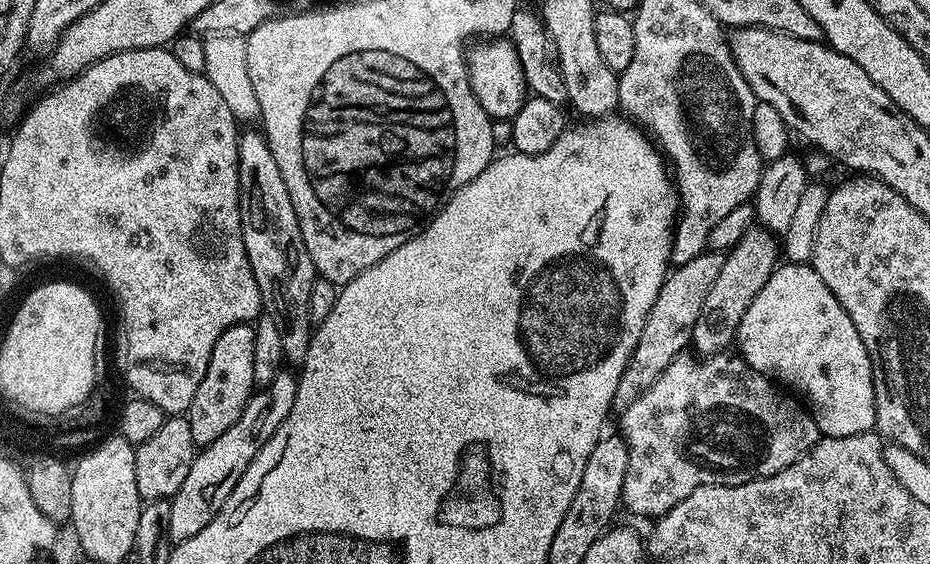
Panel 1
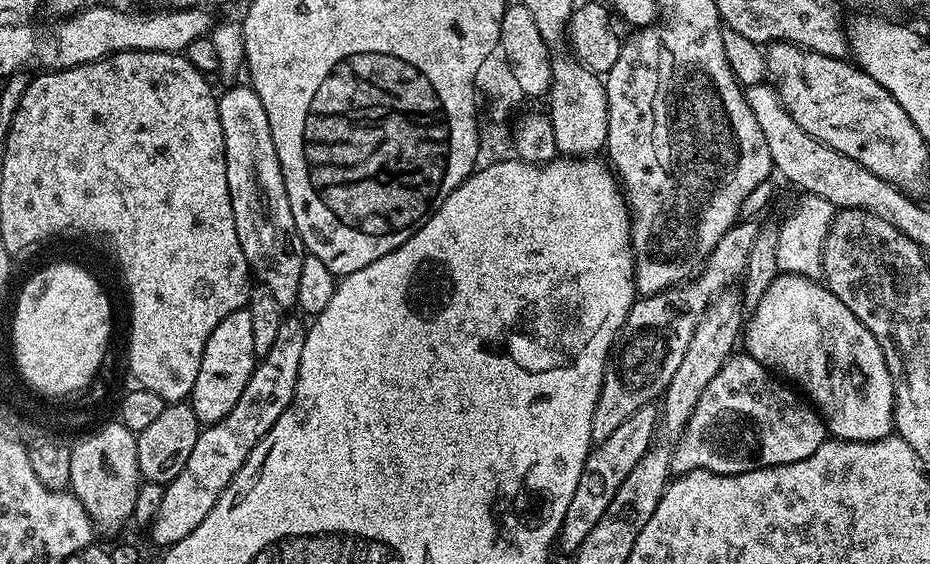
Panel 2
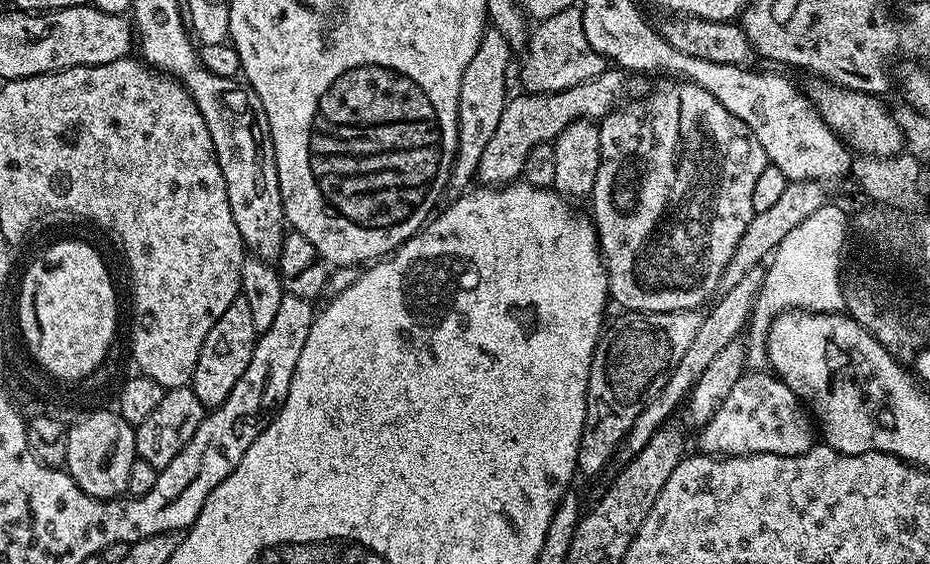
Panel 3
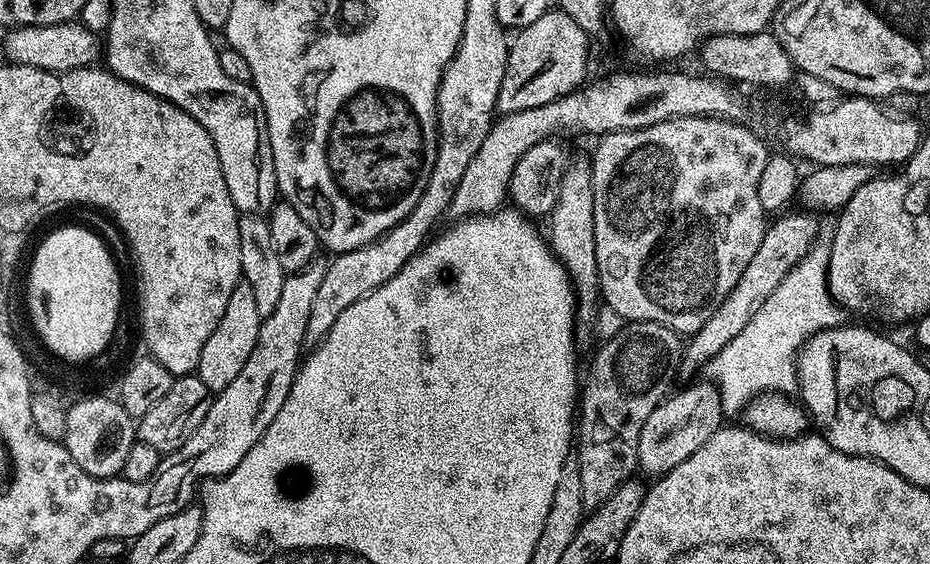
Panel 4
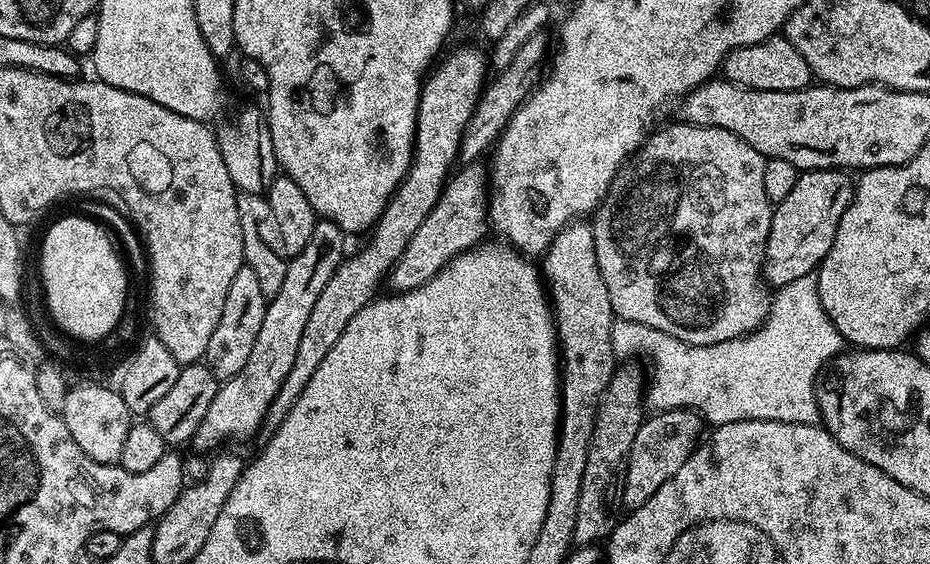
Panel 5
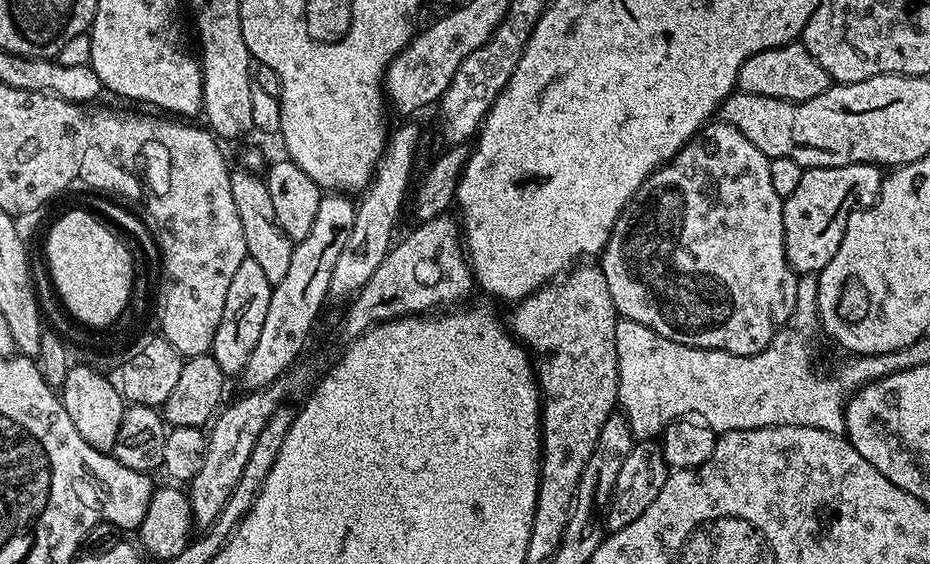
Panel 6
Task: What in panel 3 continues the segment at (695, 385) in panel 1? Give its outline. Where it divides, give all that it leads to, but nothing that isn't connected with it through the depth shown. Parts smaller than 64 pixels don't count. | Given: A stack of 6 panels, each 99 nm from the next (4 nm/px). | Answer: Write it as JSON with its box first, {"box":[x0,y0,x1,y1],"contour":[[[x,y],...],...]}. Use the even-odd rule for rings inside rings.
{"box":[699,370,814,456],"contour":[[[764,370],[745,371],[738,382],[734,382],[734,390],[726,394],[720,409],[699,429],[701,453],[797,456],[814,447],[814,420],[809,409],[779,376],[760,371]]]}

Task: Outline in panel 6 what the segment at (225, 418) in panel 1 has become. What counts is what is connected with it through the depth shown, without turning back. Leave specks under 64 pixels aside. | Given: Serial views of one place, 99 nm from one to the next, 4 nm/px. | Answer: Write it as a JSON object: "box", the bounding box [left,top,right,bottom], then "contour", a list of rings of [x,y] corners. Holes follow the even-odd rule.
{"box":[210,259,274,377],"contour":[[[246,259],[238,266],[234,279],[230,282],[230,290],[226,290],[226,306],[222,310],[222,322],[218,322],[218,334],[214,334],[210,355],[223,370],[225,377],[243,373],[246,362],[250,362],[250,354],[254,354],[254,346],[258,346],[258,338],[262,335],[262,325],[266,322],[266,310],[270,310],[270,298],[274,285],[266,282],[266,274],[258,262]]]}

